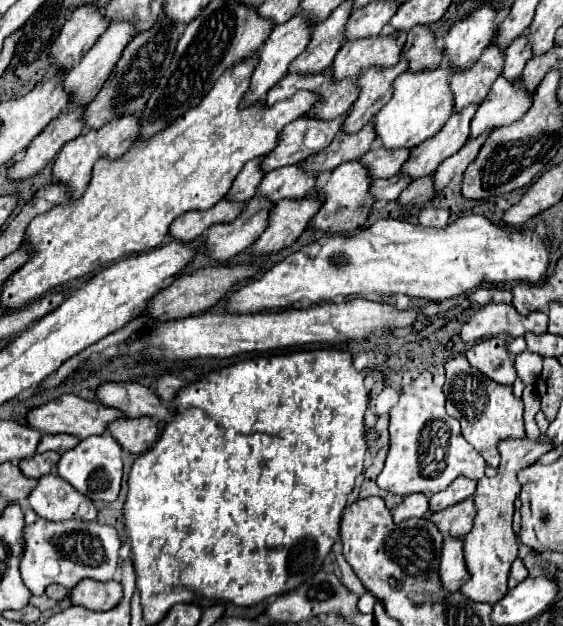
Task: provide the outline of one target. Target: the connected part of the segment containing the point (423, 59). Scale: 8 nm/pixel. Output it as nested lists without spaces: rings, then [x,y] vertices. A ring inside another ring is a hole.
[[[416,27],[408,33],[402,57],[408,61],[408,71],[436,69],[442,61],[442,51],[436,47],[436,39],[428,27]]]

